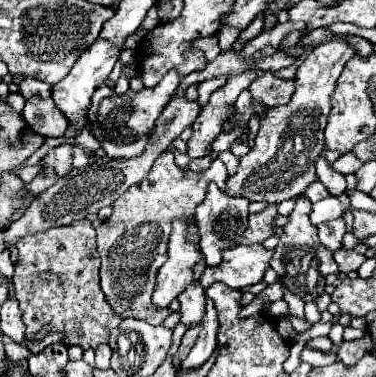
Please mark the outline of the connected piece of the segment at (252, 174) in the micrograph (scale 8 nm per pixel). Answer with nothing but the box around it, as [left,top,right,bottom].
[224,40,354,202]

